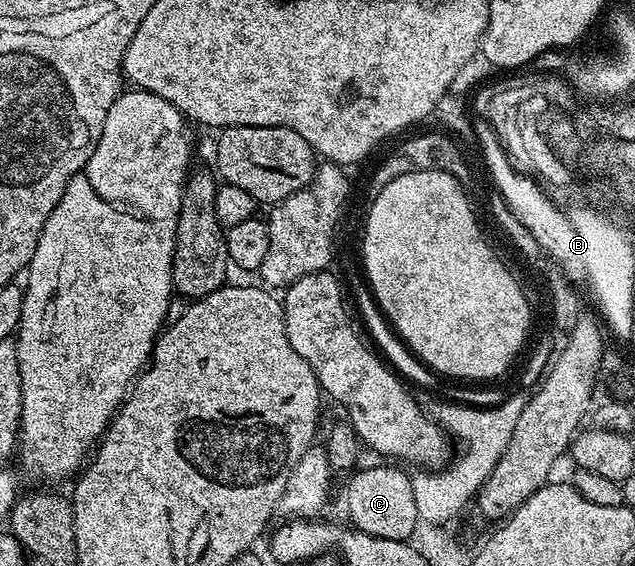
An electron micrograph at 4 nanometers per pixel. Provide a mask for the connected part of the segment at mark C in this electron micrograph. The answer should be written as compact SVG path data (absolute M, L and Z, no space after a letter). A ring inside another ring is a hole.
M381 463L378 467L369 469L357 468L347 478L349 481L348 490L344 493L344 505L348 508L349 519L352 520L349 522L366 535L407 541L414 529L415 521L420 519L420 516L418 506L414 504L411 476L395 467L400 468L392 463Z

